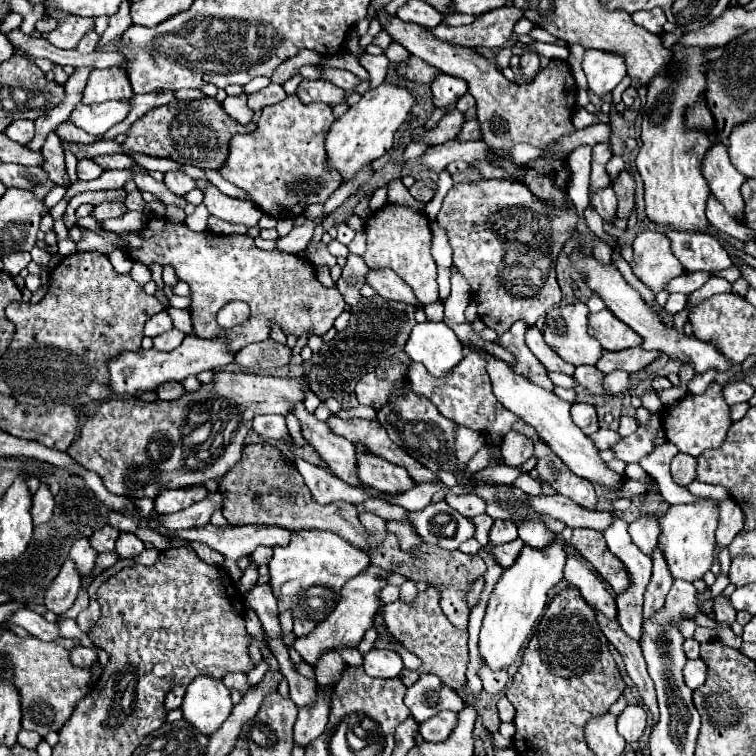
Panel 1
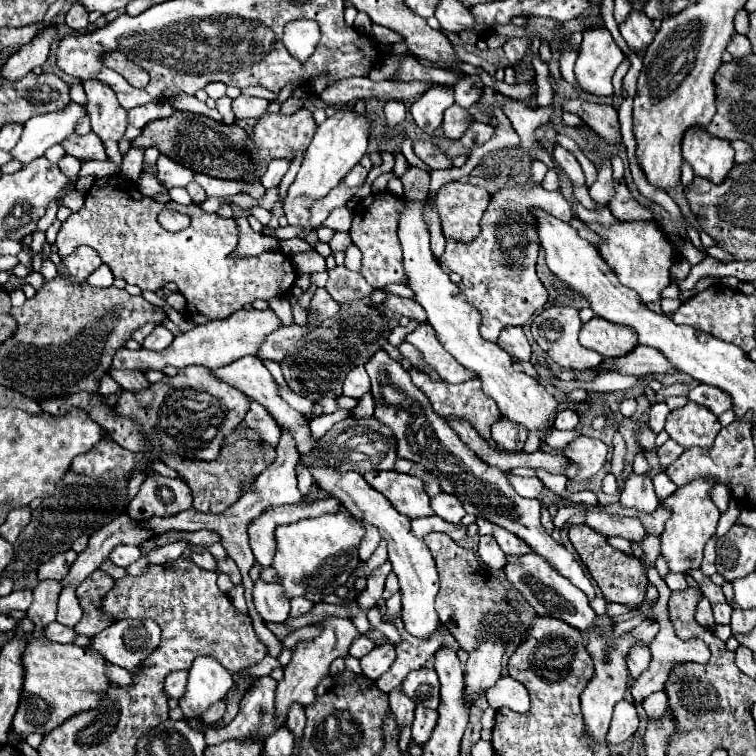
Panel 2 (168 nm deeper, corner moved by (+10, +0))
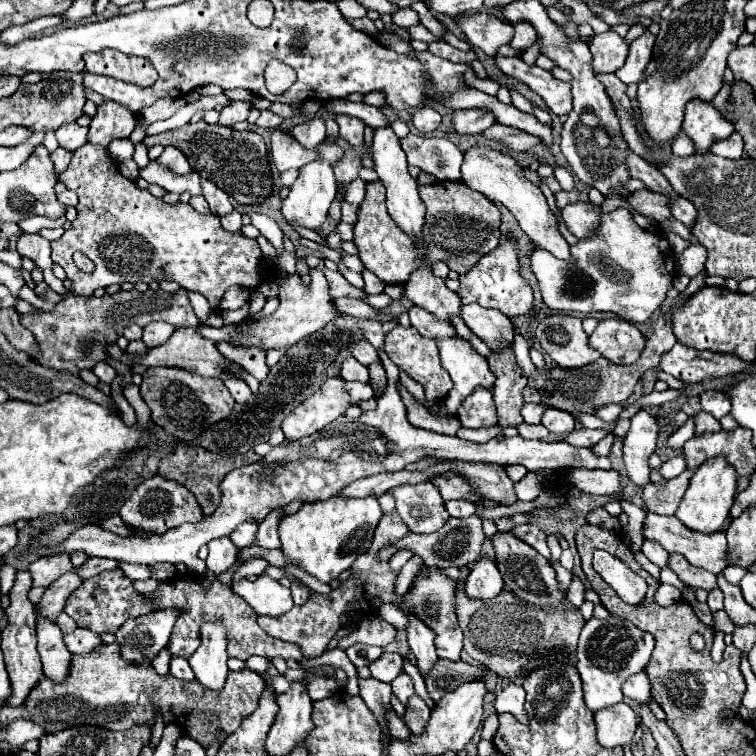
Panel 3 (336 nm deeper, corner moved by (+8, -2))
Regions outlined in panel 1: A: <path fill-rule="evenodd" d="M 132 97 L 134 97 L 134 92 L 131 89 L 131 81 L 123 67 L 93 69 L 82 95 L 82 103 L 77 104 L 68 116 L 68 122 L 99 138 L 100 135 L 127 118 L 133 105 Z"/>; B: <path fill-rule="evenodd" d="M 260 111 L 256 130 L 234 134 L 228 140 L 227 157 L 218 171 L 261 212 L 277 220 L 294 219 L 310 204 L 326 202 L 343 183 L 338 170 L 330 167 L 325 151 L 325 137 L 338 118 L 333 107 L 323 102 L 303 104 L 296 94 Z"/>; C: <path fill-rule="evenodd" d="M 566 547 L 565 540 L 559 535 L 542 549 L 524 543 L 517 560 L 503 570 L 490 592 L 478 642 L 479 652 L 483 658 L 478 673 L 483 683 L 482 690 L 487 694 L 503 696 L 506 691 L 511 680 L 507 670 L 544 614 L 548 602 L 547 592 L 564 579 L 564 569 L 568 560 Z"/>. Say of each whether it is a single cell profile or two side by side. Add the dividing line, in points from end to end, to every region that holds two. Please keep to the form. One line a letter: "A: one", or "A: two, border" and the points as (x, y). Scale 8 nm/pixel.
A: two, border (131, 99), (109, 99), (101, 103), (81, 103)
B: one
C: two, border (483, 661), (495, 670), (503, 667), (508, 668)

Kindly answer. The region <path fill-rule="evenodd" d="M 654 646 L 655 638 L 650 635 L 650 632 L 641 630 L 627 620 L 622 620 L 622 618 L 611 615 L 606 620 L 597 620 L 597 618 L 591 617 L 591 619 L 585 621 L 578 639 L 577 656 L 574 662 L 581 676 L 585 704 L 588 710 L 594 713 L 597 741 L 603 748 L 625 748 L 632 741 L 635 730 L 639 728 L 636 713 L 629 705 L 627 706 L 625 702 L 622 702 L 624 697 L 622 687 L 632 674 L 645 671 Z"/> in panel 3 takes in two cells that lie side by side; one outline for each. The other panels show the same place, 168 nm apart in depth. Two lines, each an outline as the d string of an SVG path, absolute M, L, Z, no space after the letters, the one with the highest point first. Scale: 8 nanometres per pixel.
M610 616L606 620L591 619L585 621L584 627L581 630L578 645L576 647L576 668L582 680L582 692L584 701L588 708L593 713L597 713L599 709L614 706L618 702L623 701L622 687L625 681L631 677L632 674L645 671L647 664L651 658L655 646L655 638L650 635L650 632L641 630L634 624L622 618Z
M625 702L599 709L594 713L596 738L603 748L626 747L637 730L637 716Z

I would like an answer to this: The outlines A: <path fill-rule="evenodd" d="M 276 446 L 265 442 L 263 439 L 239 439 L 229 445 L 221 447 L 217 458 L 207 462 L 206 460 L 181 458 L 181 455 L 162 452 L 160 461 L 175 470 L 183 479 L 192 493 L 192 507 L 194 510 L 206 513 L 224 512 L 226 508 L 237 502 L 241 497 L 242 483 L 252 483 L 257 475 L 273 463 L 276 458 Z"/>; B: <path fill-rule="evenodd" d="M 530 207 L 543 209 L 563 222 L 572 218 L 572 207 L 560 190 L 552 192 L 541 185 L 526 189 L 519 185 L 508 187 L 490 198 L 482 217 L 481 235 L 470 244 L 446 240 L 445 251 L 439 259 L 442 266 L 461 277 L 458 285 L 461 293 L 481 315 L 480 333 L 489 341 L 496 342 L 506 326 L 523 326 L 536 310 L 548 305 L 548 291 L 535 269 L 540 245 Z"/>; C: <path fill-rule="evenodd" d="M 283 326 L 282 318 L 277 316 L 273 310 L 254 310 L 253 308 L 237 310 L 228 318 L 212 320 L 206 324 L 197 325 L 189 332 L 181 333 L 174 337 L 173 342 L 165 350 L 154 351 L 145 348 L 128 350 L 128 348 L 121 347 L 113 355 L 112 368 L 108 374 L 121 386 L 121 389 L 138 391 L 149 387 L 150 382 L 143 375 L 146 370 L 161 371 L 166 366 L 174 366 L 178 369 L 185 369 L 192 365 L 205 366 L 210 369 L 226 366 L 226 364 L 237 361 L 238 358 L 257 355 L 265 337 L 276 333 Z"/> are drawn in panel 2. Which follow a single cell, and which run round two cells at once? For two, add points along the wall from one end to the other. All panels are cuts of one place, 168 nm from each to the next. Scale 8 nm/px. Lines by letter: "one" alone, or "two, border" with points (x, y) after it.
A: one
B: one
C: two, border (112, 368), (137, 369), (142, 373)

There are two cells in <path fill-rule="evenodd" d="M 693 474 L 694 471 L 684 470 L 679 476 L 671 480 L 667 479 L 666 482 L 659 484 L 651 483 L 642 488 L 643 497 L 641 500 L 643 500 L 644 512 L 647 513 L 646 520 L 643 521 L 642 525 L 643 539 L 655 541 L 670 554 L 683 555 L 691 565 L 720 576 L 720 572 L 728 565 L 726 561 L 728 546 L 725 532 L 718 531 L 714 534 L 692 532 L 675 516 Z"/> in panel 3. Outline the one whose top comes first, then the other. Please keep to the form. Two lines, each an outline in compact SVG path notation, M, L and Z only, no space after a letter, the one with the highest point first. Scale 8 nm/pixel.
M684 470L679 476L663 483L651 483L642 488L643 509L645 513L675 515L679 504L689 487L694 471Z
M648 513L646 520L643 521L642 535L643 539L657 542L657 544L660 544L670 554L678 553L685 556L691 565L703 568L712 574L720 576L720 572L728 565L726 561L728 546L725 532L718 531L714 534L692 532L675 515Z

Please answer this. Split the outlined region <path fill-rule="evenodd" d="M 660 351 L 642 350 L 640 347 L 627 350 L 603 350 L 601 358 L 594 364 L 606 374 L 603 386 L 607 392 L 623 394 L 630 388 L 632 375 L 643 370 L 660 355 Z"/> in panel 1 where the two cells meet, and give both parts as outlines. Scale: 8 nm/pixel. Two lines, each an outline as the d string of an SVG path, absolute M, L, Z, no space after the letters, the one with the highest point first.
M640 347L619 351L604 349L601 358L594 366L597 366L597 369L607 375L614 370L624 370L632 376L646 368L647 365L651 365L660 353L660 351L642 350Z
M614 370L613 372L610 372L610 374L606 374L603 379L603 386L607 392L611 392L613 395L616 395L617 393L623 394L630 388L631 377L629 372L625 372L624 370Z

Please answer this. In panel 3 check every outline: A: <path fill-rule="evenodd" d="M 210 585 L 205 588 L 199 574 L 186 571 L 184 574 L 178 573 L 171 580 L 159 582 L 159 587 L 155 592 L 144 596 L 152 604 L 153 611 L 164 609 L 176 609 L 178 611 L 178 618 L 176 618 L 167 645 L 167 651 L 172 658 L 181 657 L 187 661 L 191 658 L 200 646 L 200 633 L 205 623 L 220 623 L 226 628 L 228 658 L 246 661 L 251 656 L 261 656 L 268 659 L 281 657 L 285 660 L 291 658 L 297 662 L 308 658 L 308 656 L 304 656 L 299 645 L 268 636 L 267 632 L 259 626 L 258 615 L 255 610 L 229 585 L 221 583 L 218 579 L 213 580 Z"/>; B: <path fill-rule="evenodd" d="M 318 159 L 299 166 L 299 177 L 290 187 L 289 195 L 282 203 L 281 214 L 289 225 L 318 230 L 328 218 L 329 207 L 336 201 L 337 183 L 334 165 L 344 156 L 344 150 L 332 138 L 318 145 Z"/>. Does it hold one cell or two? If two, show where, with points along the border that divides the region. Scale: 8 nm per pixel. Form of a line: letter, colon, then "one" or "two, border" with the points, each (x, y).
A: one
B: one

